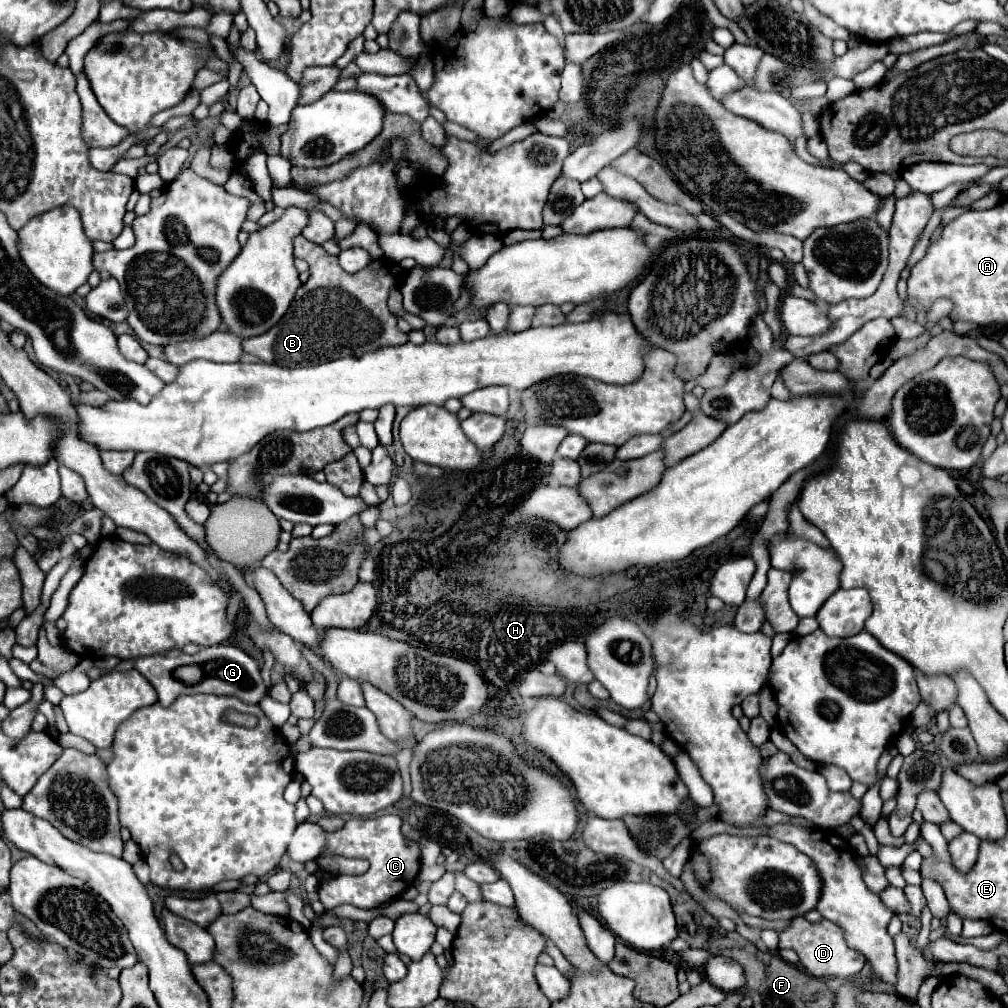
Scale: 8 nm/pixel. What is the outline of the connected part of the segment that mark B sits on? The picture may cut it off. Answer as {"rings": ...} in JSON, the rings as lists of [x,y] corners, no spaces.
{"rings":[[[304,236],[294,238],[294,258],[304,258],[308,262],[308,282],[298,288],[288,312],[272,330],[244,340],[244,352],[268,364],[296,368],[332,362],[342,356],[360,358],[372,350],[408,342],[408,334],[398,330],[396,316],[390,314],[386,306],[390,288],[400,286],[400,280],[406,276],[390,258],[372,260],[364,270],[348,274],[340,268],[336,256],[326,254],[322,246],[308,242]]]}

